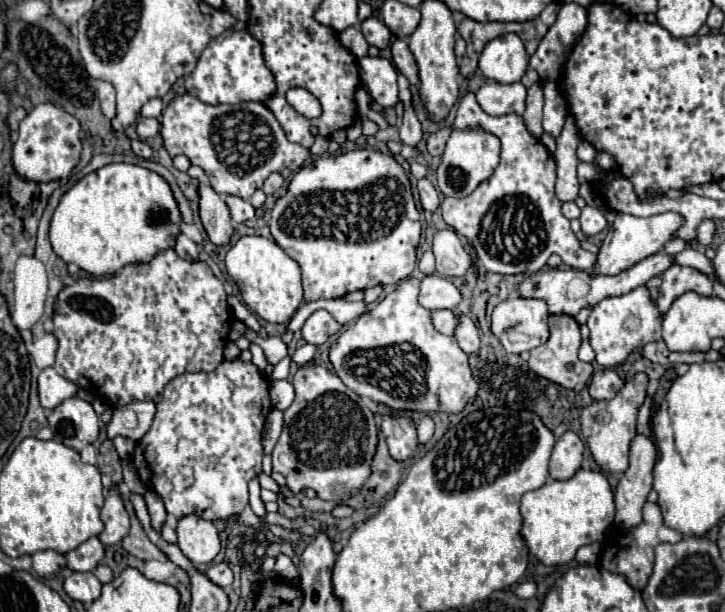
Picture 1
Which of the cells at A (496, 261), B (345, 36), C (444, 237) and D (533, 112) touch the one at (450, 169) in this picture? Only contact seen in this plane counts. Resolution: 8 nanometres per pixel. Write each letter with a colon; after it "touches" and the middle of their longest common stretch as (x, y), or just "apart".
A: touches (493, 169)
B: apart
C: apart
D: apart

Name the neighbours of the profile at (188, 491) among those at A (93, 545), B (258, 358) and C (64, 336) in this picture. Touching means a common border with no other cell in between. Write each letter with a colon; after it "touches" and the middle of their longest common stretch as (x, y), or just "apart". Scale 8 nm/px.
A: apart
B: touches (259, 369)
C: touches (192, 371)

